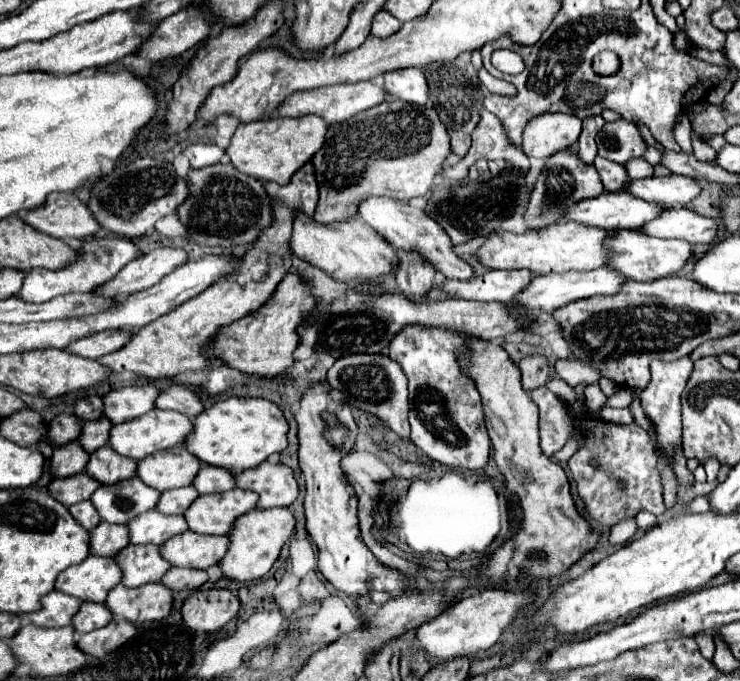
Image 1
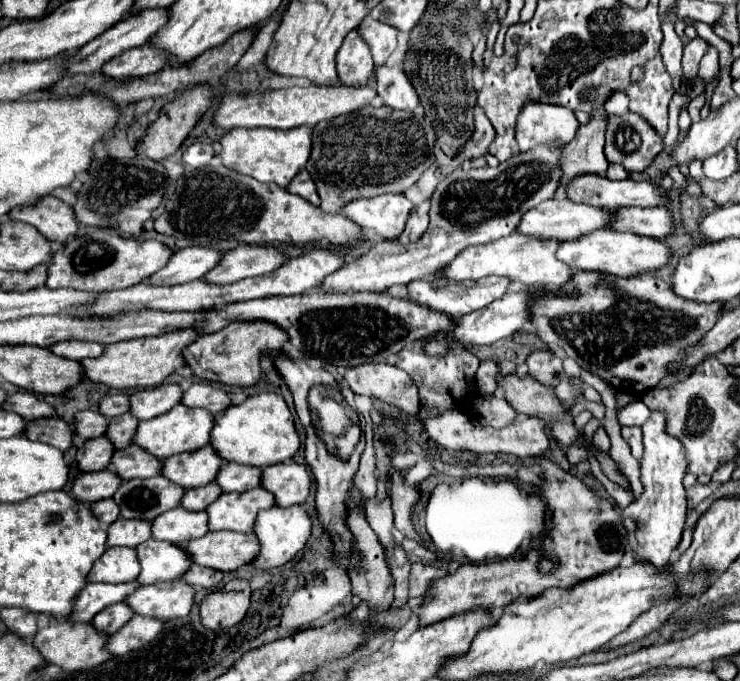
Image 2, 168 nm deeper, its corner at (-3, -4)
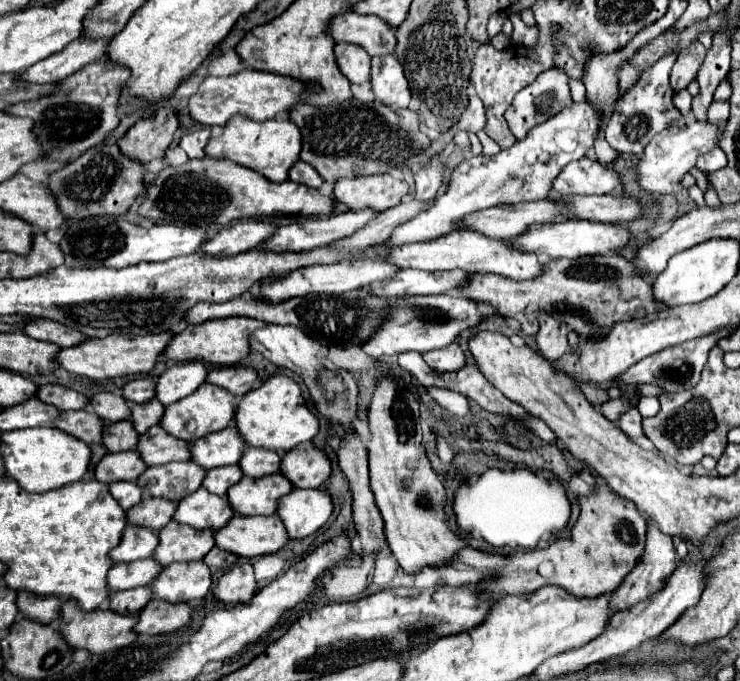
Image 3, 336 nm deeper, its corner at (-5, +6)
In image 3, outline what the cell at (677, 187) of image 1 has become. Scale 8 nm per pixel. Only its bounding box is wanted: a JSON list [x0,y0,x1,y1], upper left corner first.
[553,158,623,196]

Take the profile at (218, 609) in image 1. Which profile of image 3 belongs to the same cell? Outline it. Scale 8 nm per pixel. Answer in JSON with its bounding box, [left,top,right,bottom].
[215,566,255,604]

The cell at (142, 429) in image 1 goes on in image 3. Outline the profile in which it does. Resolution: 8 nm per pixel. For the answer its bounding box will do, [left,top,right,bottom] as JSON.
[159,384,235,442]

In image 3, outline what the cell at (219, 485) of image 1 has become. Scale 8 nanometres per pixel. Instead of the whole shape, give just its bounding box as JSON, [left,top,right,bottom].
[239,446,281,478]

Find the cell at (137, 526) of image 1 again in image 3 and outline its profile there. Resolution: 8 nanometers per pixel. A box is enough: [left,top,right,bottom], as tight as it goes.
[173,488,233,530]

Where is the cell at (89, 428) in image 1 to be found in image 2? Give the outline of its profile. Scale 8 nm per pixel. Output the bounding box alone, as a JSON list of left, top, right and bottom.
[107,412,139,450]

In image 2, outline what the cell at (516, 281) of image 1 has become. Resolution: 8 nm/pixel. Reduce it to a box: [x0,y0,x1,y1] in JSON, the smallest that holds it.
[407,276,509,318]

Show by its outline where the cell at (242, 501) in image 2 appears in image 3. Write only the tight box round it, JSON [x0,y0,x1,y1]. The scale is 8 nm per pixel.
[227,474,293,516]

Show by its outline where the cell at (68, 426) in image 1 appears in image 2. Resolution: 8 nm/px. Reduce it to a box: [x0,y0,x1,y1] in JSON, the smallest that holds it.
[75,410,109,440]

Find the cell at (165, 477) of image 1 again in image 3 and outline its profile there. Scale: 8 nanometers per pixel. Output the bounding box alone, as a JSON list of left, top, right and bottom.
[189,426,245,470]

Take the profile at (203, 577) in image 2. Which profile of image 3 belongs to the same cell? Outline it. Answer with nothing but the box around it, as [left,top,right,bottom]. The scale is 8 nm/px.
[203,548,237,568]

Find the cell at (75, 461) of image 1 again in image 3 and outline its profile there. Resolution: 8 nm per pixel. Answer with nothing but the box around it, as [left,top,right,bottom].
[103,420,139,452]

